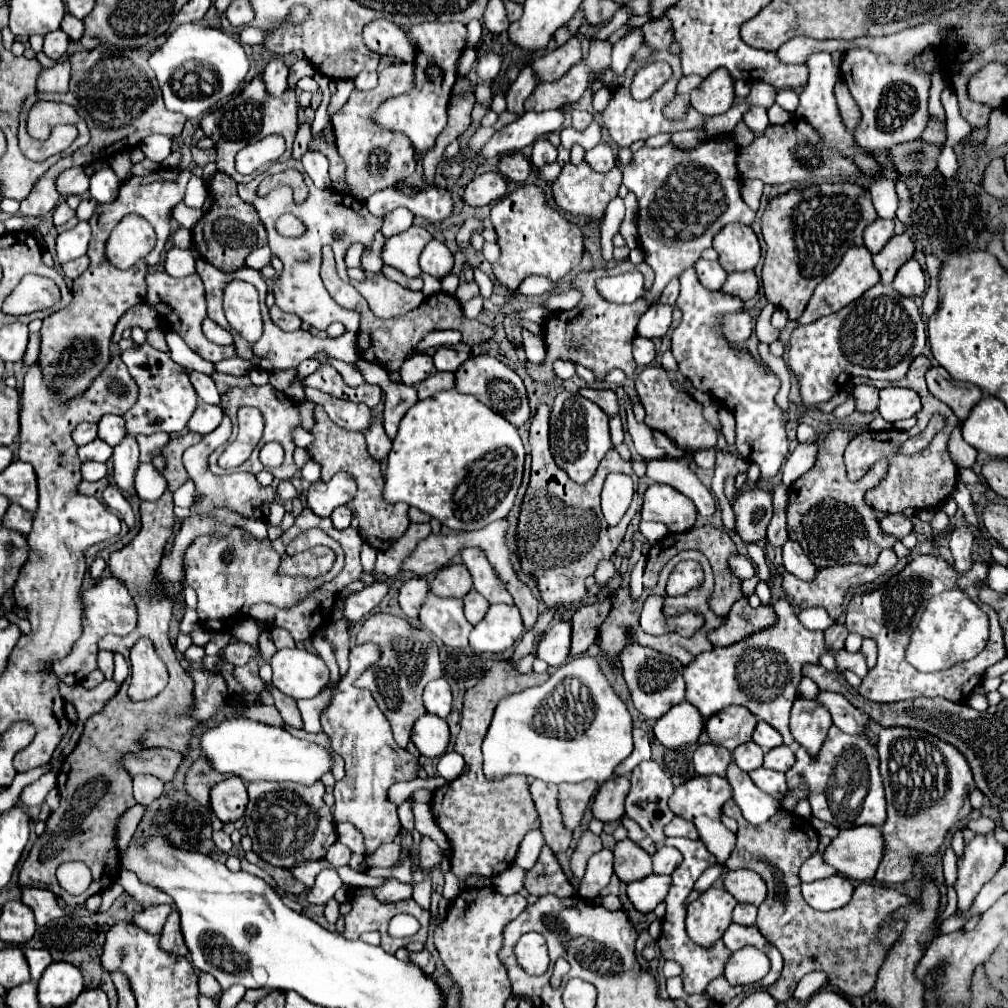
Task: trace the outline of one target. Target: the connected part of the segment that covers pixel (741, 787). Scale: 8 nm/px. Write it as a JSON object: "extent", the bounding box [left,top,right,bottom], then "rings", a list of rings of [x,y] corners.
{"extent":[726,763,780,825],"rings":[[[730,763],[726,779],[732,785],[732,797],[748,823],[762,825],[780,809],[780,803],[768,793],[754,787],[748,773],[742,771],[736,763]]]}

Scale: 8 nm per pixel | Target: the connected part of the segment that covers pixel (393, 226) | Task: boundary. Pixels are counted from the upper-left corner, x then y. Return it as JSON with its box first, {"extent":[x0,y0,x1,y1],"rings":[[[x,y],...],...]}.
{"extent":[382,207,414,237],"rings":[[[402,207],[394,209],[392,213],[388,213],[388,215],[384,217],[382,235],[384,235],[384,237],[394,237],[394,235],[398,235],[398,233],[404,233],[406,229],[412,227],[412,219],[414,219],[414,215],[412,215],[410,211],[406,211],[406,209],[402,209]]]}

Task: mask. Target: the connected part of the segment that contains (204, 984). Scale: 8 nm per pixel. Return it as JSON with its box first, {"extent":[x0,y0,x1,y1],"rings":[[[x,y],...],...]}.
{"extent":[198,973,220,999],"rings":[[[198,973],[198,987],[204,995],[208,995],[210,999],[214,999],[214,995],[220,991],[218,981],[210,975],[210,973]]]}

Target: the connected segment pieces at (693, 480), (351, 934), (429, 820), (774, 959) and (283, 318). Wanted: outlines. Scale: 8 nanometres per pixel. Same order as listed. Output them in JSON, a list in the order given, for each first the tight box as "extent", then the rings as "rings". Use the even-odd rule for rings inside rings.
[{"extent":[644,455,716,517],"rings":[[[684,455],[682,459],[644,459],[646,475],[656,483],[672,485],[676,491],[690,497],[700,515],[710,517],[716,511],[716,501],[712,493],[700,483],[696,473],[690,469],[692,455]]]},{"extent":[344,887,430,953],"rings":[[[358,887],[356,895],[352,897],[352,911],[344,917],[346,919],[346,927],[344,927],[344,937],[346,939],[358,939],[362,933],[366,931],[380,931],[382,933],[382,939],[384,939],[384,949],[390,951],[390,953],[396,953],[398,947],[406,947],[410,941],[418,939],[420,943],[426,941],[426,933],[428,933],[428,921],[430,921],[430,913],[426,909],[422,909],[420,905],[414,903],[414,899],[408,899],[408,901],[398,901],[394,905],[386,905],[386,903],[380,903],[376,897],[374,897],[374,889],[372,887]],[[398,913],[408,913],[408,915],[414,915],[418,921],[420,921],[420,929],[416,935],[412,937],[402,937],[402,939],[394,939],[388,935],[388,923],[394,915]]]},{"extent":[412,803,446,851],"rings":[[[412,803],[412,811],[414,811],[414,817],[416,817],[416,831],[420,835],[428,835],[432,837],[442,851],[446,851],[446,835],[442,833],[442,829],[438,827],[432,811],[430,811],[430,805],[422,805],[422,803]]]},{"extent":[724,923,782,987],"rings":[[[732,923],[726,933],[724,933],[724,943],[728,949],[742,949],[746,945],[752,945],[760,951],[764,951],[768,957],[770,957],[770,973],[762,979],[762,987],[768,987],[772,985],[778,977],[780,977],[780,971],[782,971],[782,955],[776,951],[776,947],[772,943],[768,943],[762,933],[756,929],[756,927],[742,927],[742,925],[736,925]]]},{"extent":[270,307,302,331],"rings":[[[270,307],[270,315],[272,315],[272,321],[280,327],[280,329],[284,329],[284,331],[294,331],[294,329],[300,329],[300,325],[302,325],[302,321],[300,321],[300,317],[298,315],[294,315],[294,313],[286,313],[286,311],[282,311],[280,307]]]}]

